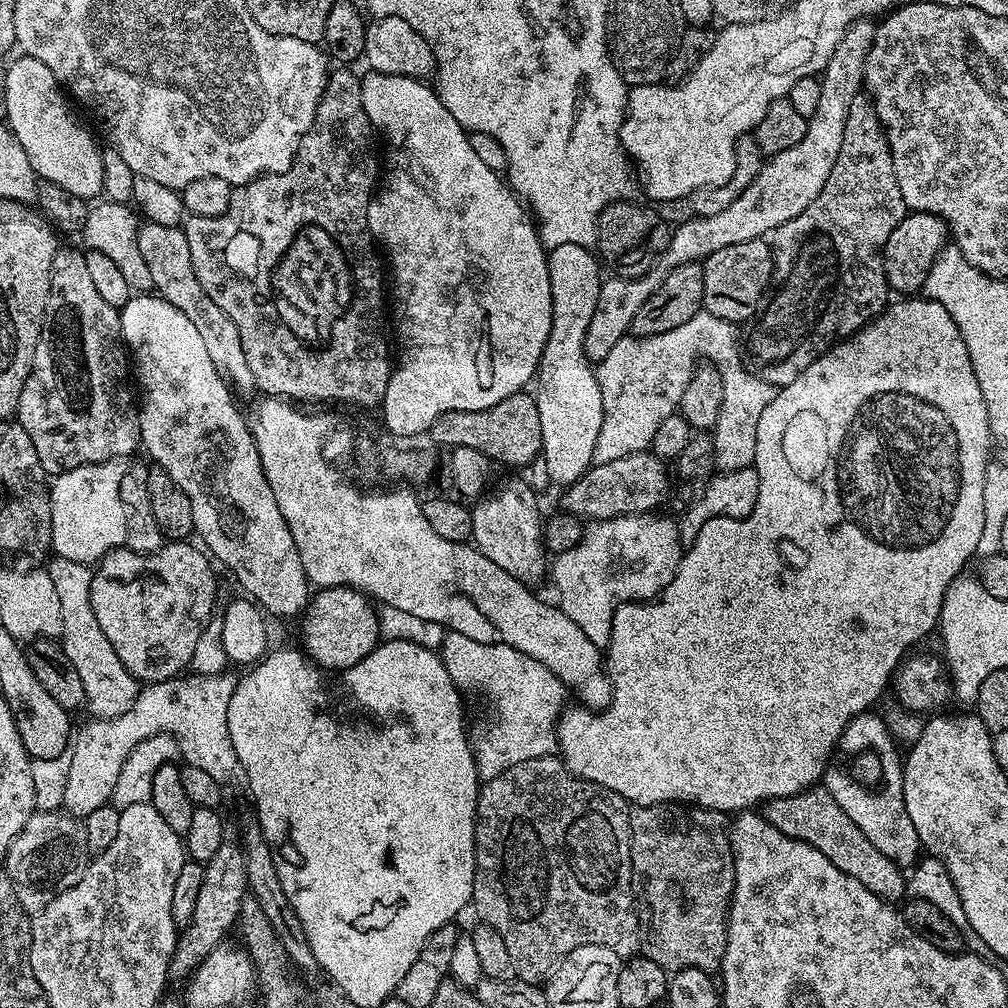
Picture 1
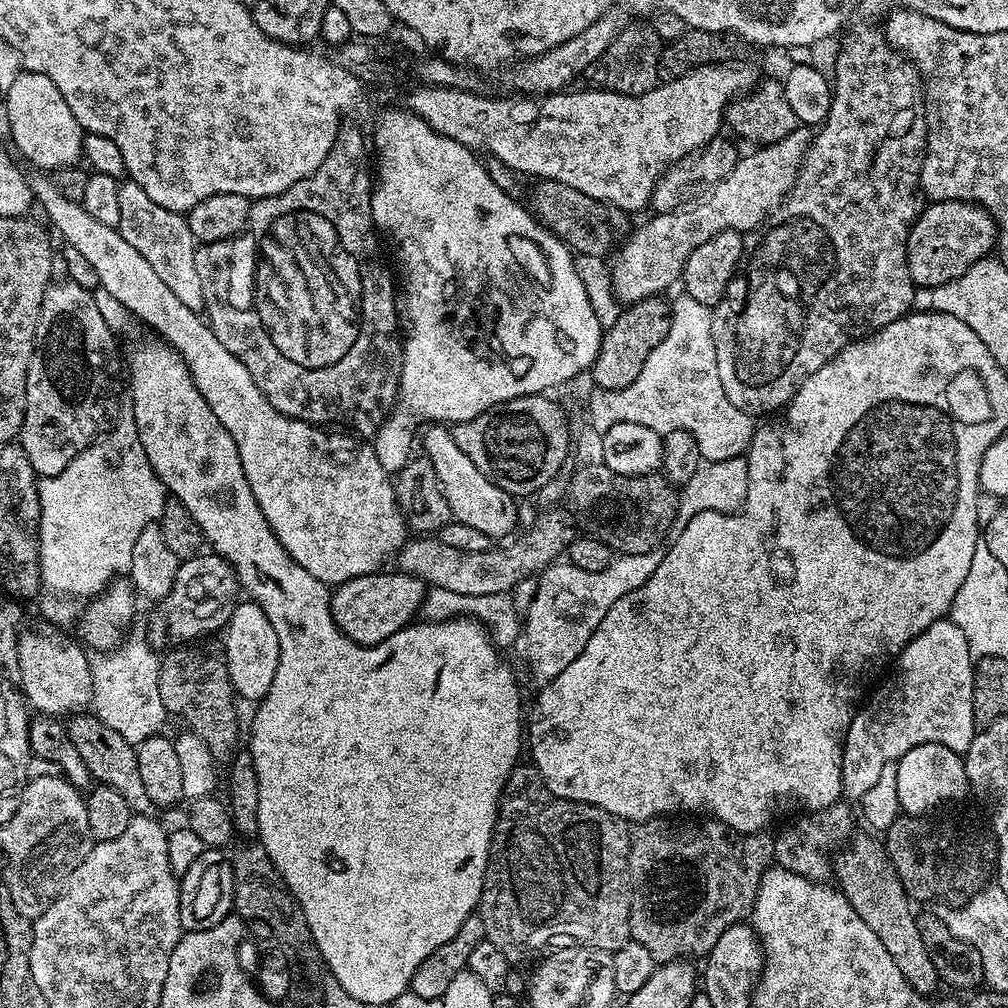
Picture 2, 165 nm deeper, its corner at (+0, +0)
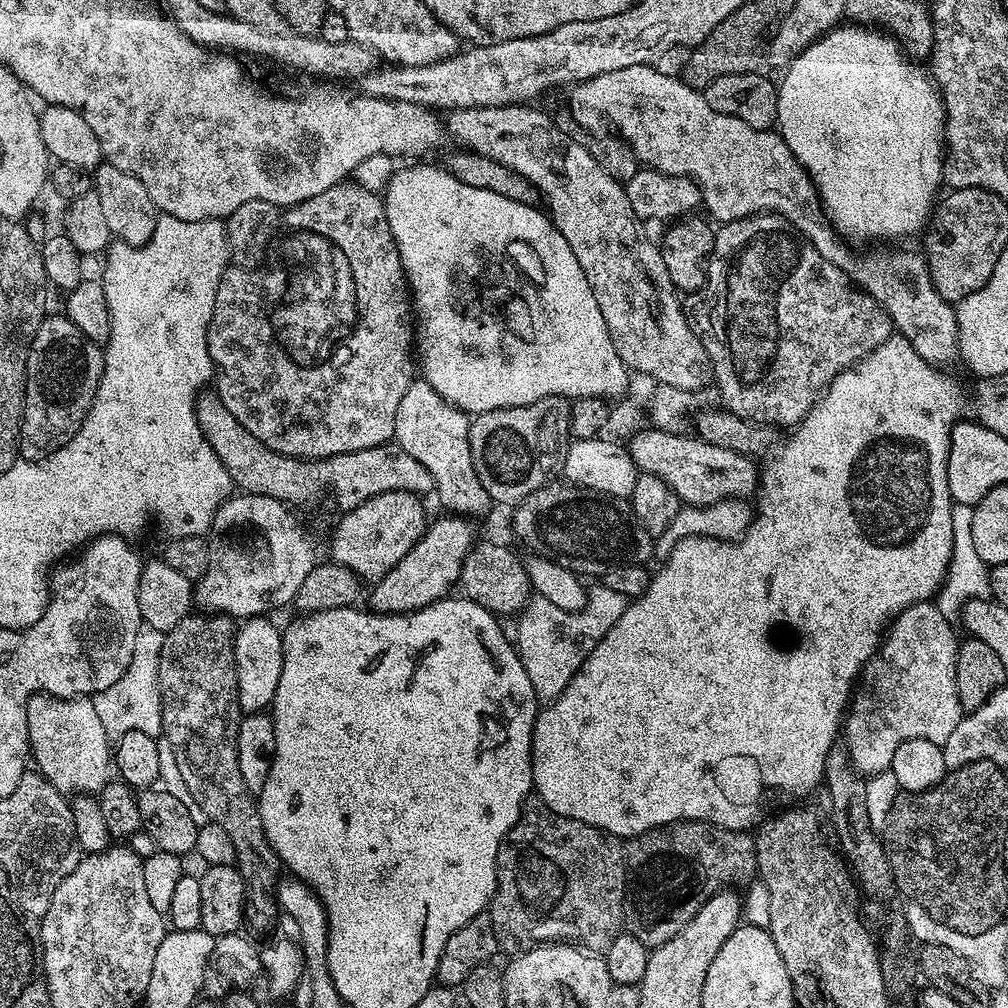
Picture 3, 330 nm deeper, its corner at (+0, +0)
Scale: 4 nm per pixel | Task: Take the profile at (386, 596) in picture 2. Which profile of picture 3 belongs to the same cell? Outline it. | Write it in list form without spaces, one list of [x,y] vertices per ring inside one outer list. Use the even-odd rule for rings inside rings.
[[[444,514],[441,520],[433,519],[424,529],[419,542],[406,554],[406,558],[402,558],[398,566],[394,566],[371,585],[371,611],[402,616],[445,599],[451,593],[448,591],[457,587],[464,560],[477,539],[472,524],[471,519],[455,514]]]

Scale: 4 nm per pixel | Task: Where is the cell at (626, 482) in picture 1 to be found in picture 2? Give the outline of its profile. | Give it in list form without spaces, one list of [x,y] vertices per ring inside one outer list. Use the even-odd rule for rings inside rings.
[[[559,509],[543,511],[540,517],[522,536],[517,535],[505,549],[493,546],[486,551],[460,551],[439,540],[436,536],[416,536],[410,538],[396,553],[394,561],[395,567],[408,576],[418,577],[431,587],[453,591],[454,594],[469,595],[477,597],[485,594],[511,593],[513,587],[520,583],[524,574],[539,573],[547,569],[550,562],[559,555],[563,555],[564,549],[571,542],[574,532],[570,530],[569,518]]]

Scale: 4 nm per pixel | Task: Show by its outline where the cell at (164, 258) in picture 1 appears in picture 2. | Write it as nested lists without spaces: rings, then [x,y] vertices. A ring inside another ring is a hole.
[[[131,182],[121,183],[118,203],[122,213],[119,227],[122,238],[126,238],[126,242],[130,242],[130,246],[134,246],[134,250],[138,250],[138,254],[150,262],[158,278],[162,278],[162,282],[166,282],[166,286],[170,286],[170,291],[178,297],[178,302],[190,306],[190,310],[200,312],[204,308],[204,295],[198,269],[194,267],[198,243],[185,217],[174,210],[166,210],[166,206],[158,206],[158,202],[148,197],[142,186]]]

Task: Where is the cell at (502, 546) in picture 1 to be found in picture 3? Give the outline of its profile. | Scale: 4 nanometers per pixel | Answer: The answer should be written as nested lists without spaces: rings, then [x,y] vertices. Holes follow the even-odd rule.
[[[416,378],[406,394],[402,394],[402,402],[398,402],[394,440],[402,450],[406,450],[406,454],[418,458],[418,462],[430,470],[435,495],[440,495],[449,513],[477,518],[486,515],[494,501],[486,494],[482,482],[478,482],[478,474],[474,474],[468,441],[469,423],[469,413],[446,402],[446,398],[442,398],[442,394],[438,394],[438,390],[434,390],[434,386],[427,384],[423,378]]]

